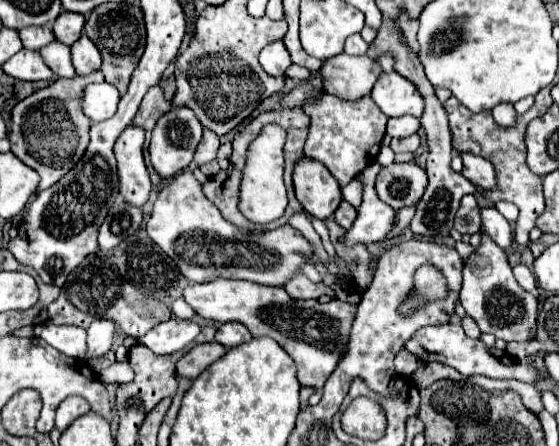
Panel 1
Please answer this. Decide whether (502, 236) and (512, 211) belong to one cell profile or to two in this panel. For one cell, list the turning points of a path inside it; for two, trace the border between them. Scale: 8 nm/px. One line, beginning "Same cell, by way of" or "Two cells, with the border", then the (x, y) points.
Two cells, with the border (494, 205), (494, 207), (497, 208), (498, 212), (500, 212), (500, 214), (502, 214), (502, 216), (504, 216), (504, 218), (513, 227)

